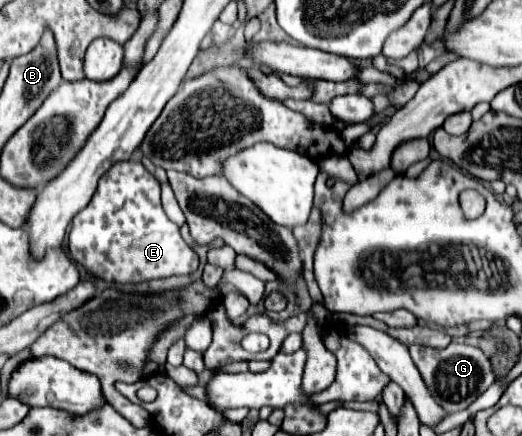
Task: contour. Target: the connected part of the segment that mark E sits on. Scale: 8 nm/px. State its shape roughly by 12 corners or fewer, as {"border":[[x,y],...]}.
{"border":[[141,161],[101,177],[69,231],[95,277],[189,275],[199,257]]}

